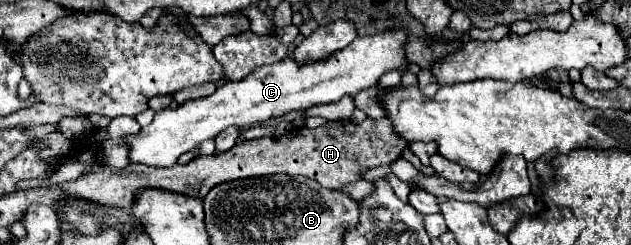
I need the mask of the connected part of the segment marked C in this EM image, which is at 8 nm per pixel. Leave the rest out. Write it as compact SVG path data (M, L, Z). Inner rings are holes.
M386 31L372 37L356 37L346 49L334 53L326 61L310 61L298 65L294 59L284 59L274 65L264 65L240 81L222 83L216 93L200 99L190 99L178 109L162 109L154 115L154 121L140 129L138 135L126 135L124 143L128 147L130 163L142 163L150 167L172 167L178 157L192 151L202 141L216 137L230 125L248 129L272 117L282 117L294 109L308 109L312 105L334 103L342 95L354 95L362 89L376 85L378 77L392 69L404 69L406 59L402 53L402 43L406 33Z

